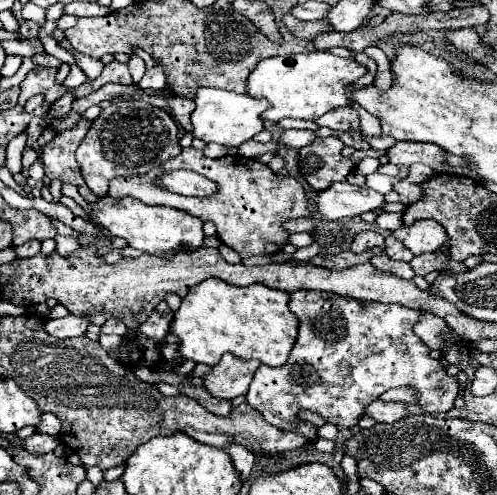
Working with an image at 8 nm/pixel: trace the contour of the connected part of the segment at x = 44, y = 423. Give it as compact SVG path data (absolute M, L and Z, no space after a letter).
M44 413L40 425L36 427L36 431L40 431L40 433L48 433L48 435L58 435L58 433L62 431L62 423L60 423L60 419L58 419L56 415L52 415L52 413Z

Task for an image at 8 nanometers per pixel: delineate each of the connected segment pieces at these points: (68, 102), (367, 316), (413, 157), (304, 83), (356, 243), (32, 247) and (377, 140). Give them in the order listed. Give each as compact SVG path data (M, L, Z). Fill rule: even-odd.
M67 93L51 106L49 113L54 118L61 118L63 115L65 115L71 110L74 100L74 94Z
M306 289L290 293L290 311L298 317L300 327L288 363L280 367L260 365L246 393L246 401L250 403L250 407L258 409L272 425L280 429L302 431L304 435L314 439L314 431L308 431L306 423L300 423L296 417L298 411L308 409L324 417L328 423L334 423L340 429L348 429L360 421L364 407L370 401L378 399L384 391L394 387L416 389L418 405L424 409L424 413L448 413L454 407L454 399L458 395L456 377L450 377L442 363L430 359L430 349L414 333L414 325L420 321L420 311L392 303L360 303L358 299Z
M398 141L390 151L390 163L396 165L414 165L422 163L428 165L434 173L442 173L446 161L446 151L442 147L436 147L434 143L414 143L414 141Z
M312 51L300 55L284 55L264 59L248 75L246 93L252 97L264 97L270 101L268 111L264 111L264 121L278 123L280 119L308 119L316 121L330 109L348 105L344 87L366 73L366 67L354 59L342 59L328 51Z
M356 233L350 239L350 249L354 253L364 251L366 247L384 247L384 237L380 233Z
M34 239L34 241L28 241L28 243L24 243L20 247L12 247L12 249L16 251L16 259L28 259L40 251L40 243Z
M366 137L366 141L370 143L370 147L374 151L384 151L384 149L392 147L392 143L396 143L392 137Z

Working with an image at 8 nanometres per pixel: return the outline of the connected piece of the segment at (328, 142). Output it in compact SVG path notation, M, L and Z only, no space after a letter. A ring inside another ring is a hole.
M330 135L298 151L302 175L312 189L326 189L336 181L346 181L348 173L354 171L352 159L344 157L342 149L344 143L336 135Z

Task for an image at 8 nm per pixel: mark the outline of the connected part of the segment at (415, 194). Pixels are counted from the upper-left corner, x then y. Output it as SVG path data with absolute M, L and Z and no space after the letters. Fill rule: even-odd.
M405 179L396 181L393 185L393 190L399 194L400 202L405 206L418 201L423 195L423 189L420 185L407 182Z

